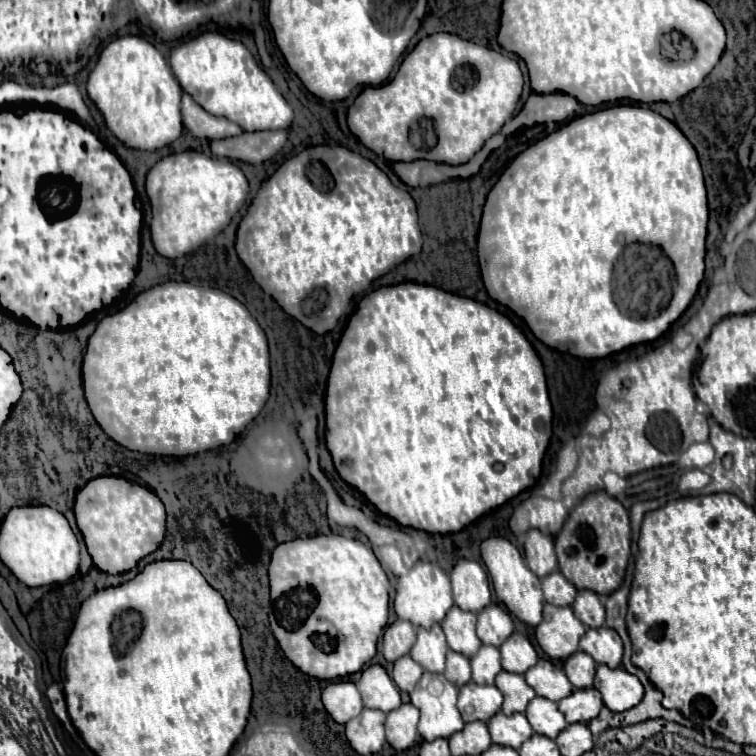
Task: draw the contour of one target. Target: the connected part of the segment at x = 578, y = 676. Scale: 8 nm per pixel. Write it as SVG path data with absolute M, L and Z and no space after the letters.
M583 651L573 653L573 657L565 659L565 675L577 689L593 687L595 677L595 661Z

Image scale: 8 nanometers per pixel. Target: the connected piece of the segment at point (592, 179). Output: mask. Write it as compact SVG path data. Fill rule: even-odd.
M607 107L575 117L533 143L499 177L487 195L479 226L481 277L489 297L523 317L533 335L547 347L581 359L607 357L625 347L655 341L687 309L704 277L707 215L707 191L699 159L677 125L647 107ZM627 239L659 245L671 259L671 275L635 277L635 267L619 267L615 259Z

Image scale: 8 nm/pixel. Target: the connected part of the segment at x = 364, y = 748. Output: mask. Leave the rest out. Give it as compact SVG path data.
M363 709L353 721L347 721L347 741L359 755L371 755L385 745L385 713Z

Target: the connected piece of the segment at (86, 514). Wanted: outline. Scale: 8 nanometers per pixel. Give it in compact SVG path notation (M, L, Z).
M95 477L89 481L85 489L77 491L73 511L95 567L111 575L133 569L165 539L165 507L159 497L147 487L121 477Z

